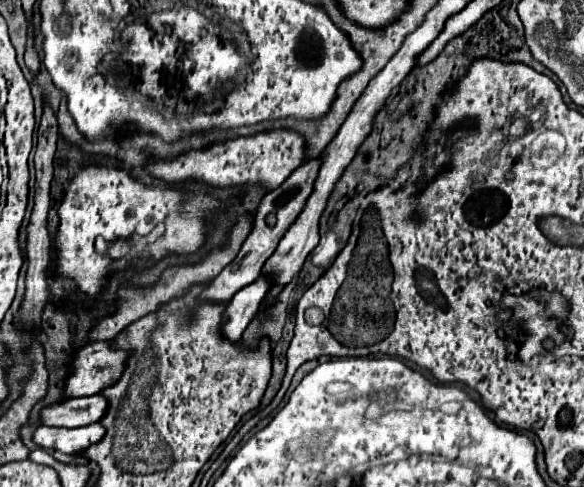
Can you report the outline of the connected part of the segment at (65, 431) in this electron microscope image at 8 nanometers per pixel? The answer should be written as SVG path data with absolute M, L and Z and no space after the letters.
M100 423L86 425L86 427L46 427L38 425L34 429L34 443L44 449L56 449L62 453L78 453L92 443L98 443L104 435L104 427Z

